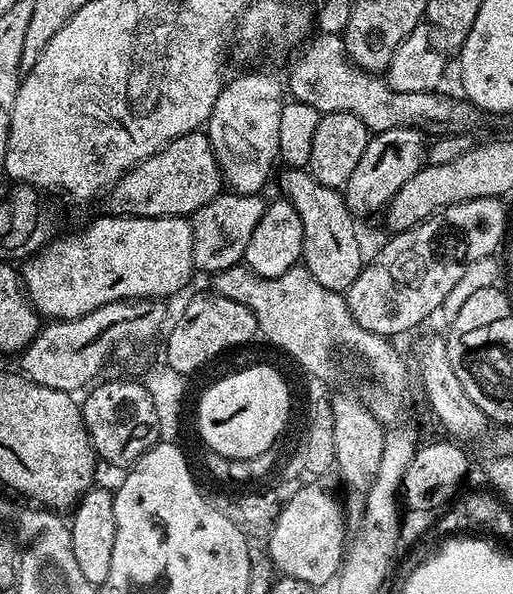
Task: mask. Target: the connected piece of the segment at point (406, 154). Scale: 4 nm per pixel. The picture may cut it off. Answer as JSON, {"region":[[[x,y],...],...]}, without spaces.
{"region":[[[393,127],[370,137],[363,158],[359,158],[343,189],[345,202],[354,217],[369,216],[377,211],[380,213],[393,201],[395,194],[403,190],[403,182],[407,182],[407,178],[415,178],[417,171],[425,167],[427,139],[424,136],[422,129]]]}

